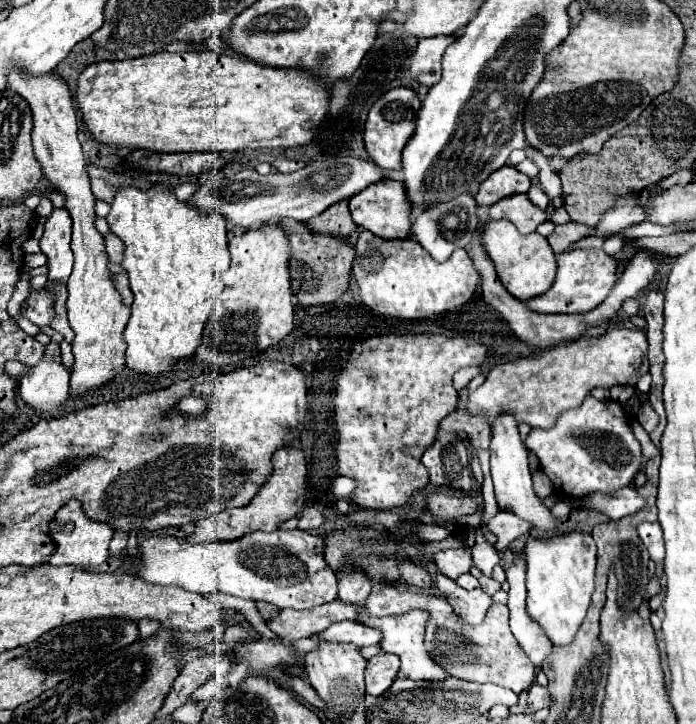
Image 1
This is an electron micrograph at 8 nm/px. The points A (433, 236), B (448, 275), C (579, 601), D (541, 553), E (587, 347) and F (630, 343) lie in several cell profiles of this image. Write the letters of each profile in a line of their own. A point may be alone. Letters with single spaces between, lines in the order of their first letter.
A
B
C D
E F

